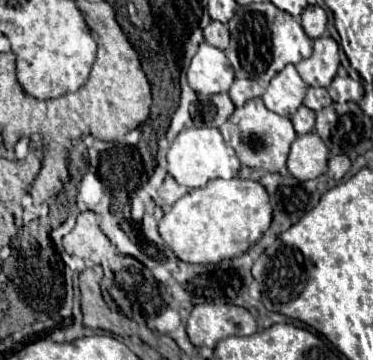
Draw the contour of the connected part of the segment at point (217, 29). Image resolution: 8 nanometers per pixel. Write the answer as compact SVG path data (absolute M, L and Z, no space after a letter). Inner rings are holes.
M211 21L205 27L205 41L217 49L225 49L229 45L229 29L219 21Z

